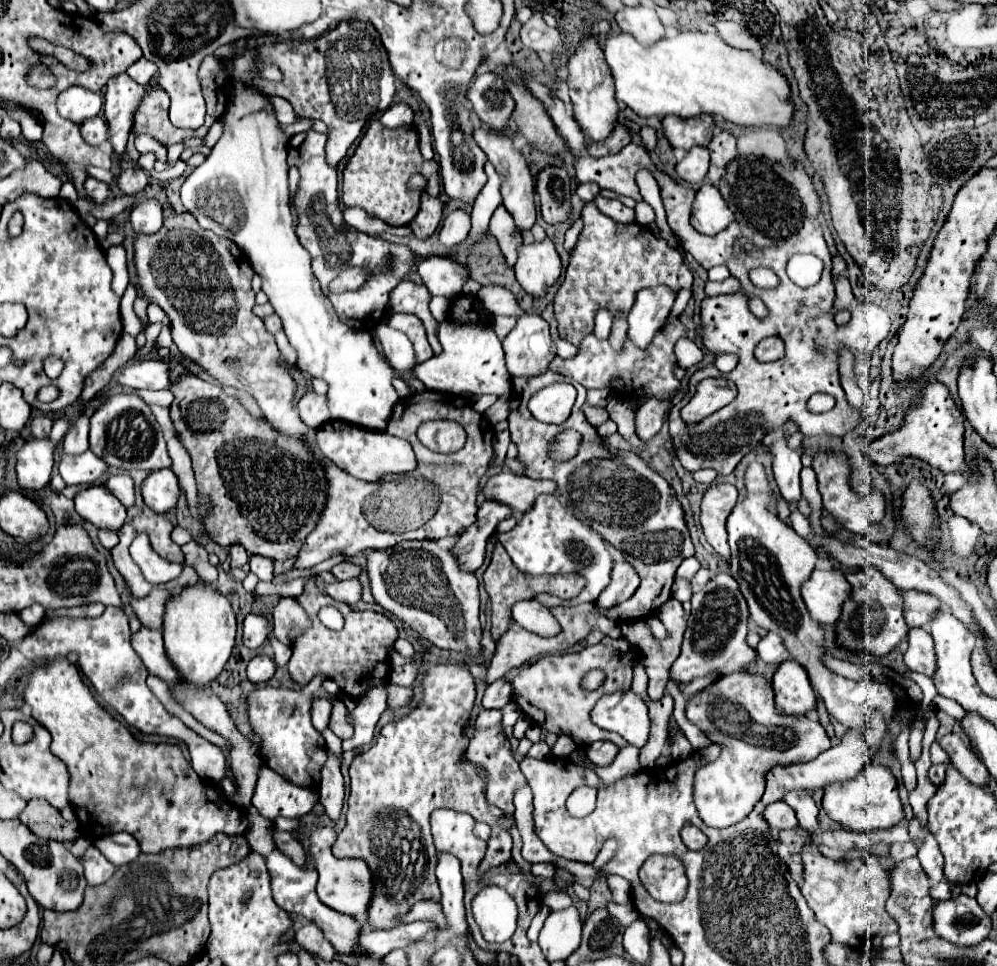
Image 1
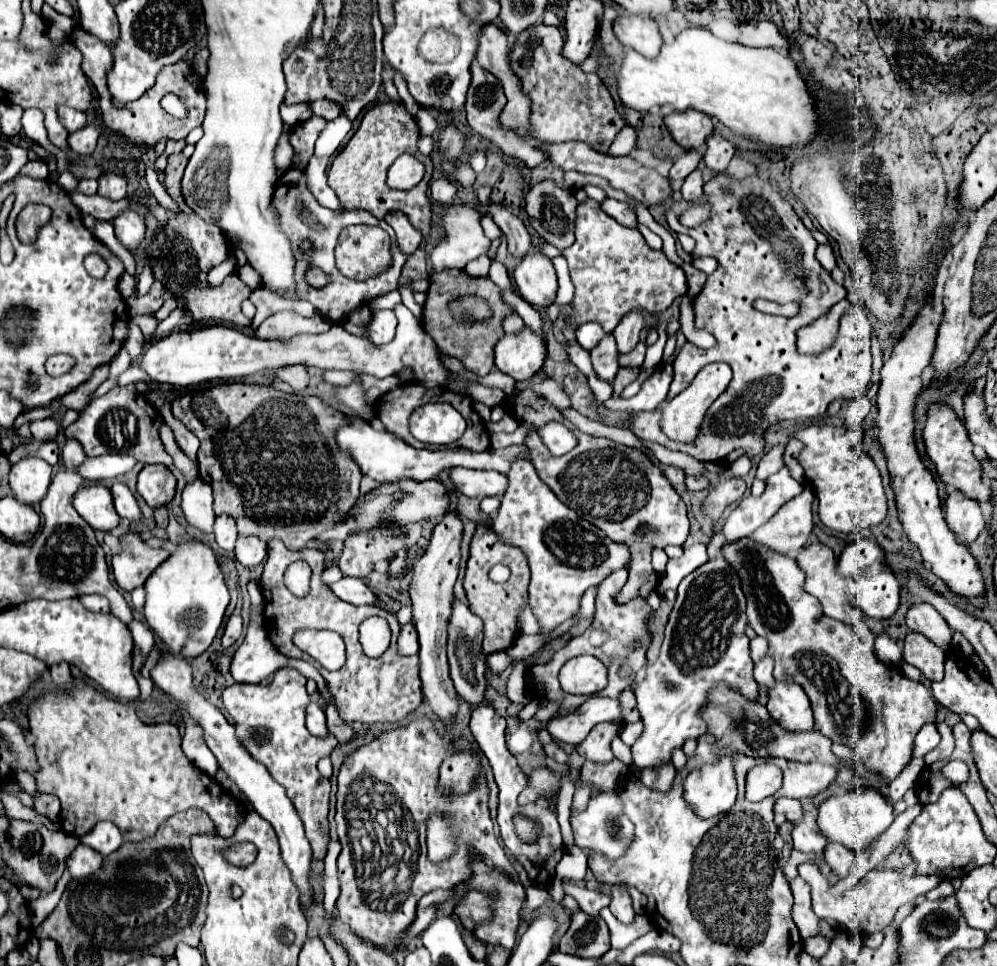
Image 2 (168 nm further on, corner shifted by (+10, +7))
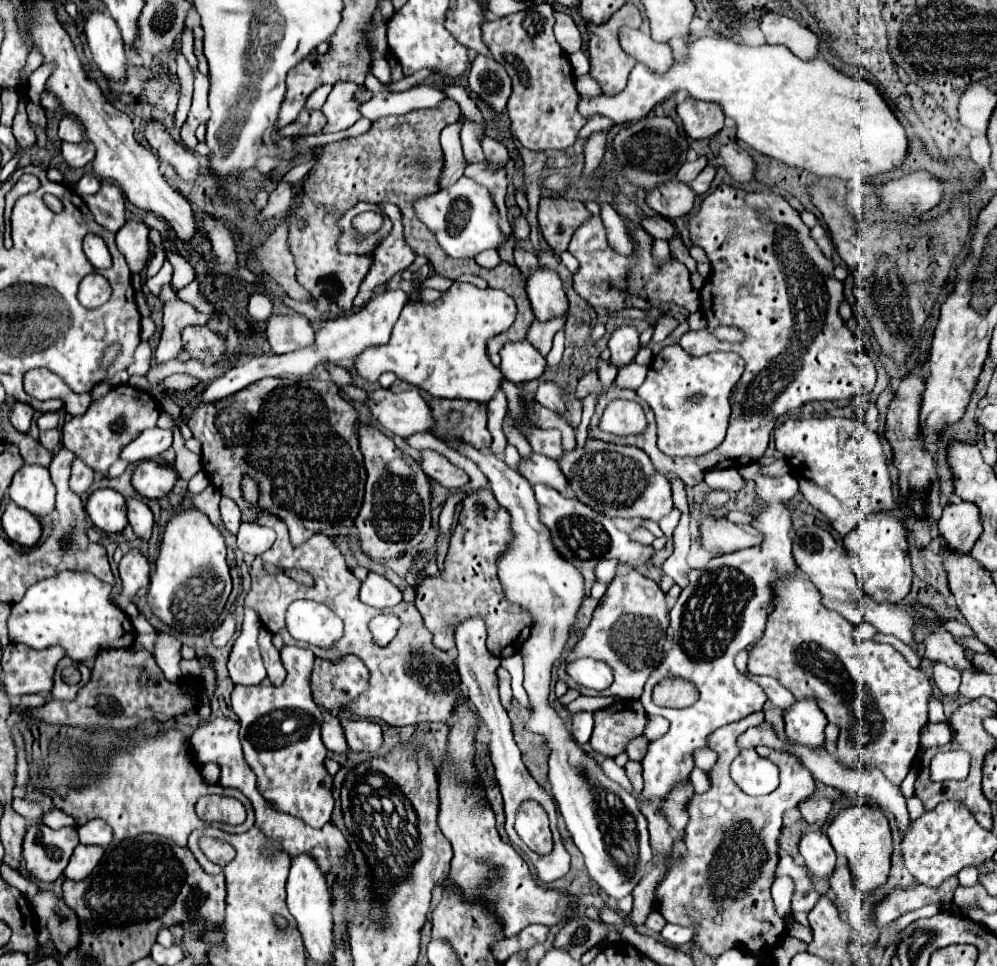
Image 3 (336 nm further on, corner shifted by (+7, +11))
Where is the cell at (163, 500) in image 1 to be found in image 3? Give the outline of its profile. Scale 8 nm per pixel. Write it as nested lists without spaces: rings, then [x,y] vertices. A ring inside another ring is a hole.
[[[156,460],[140,462],[132,474],[132,486],[136,492],[150,500],[160,500],[176,484],[176,468],[160,466]]]

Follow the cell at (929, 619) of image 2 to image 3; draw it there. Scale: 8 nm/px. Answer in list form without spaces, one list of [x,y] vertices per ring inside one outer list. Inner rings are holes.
[[[944,628],[930,632],[924,638],[924,646],[926,646],[924,658],[928,658],[930,662],[944,662],[946,666],[952,666],[958,670],[972,668],[972,664],[964,656],[964,648],[956,644],[954,636]]]

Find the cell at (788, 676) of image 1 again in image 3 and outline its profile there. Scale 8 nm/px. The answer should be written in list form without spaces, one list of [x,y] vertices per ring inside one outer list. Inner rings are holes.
[[[796,700],[794,706],[784,712],[784,722],[790,742],[806,744],[812,748],[824,746],[824,728],[828,720],[814,700]]]

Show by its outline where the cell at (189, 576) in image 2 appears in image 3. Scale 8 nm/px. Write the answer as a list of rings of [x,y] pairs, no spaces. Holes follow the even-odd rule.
[[[194,508],[178,512],[166,526],[156,570],[150,576],[146,600],[154,606],[154,616],[172,630],[200,636],[218,620],[230,590],[232,580],[226,564],[226,544],[220,530]]]

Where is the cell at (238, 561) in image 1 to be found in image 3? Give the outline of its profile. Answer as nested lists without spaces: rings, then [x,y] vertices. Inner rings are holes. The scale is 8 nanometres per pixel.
[[[222,498],[220,500],[220,512],[222,512],[224,528],[230,534],[238,534],[238,526],[240,526],[240,508],[238,508],[238,504],[230,498]]]

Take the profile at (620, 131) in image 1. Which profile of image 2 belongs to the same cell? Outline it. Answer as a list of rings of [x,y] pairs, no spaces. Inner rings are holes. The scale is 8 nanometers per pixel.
[[[539,22],[517,34],[511,46],[509,66],[519,78],[523,94],[531,100],[527,138],[541,144],[575,140],[589,144],[597,152],[607,152],[617,132],[625,126],[623,118],[615,110],[615,102],[601,78],[597,74],[585,74],[571,64],[561,54],[563,44],[565,40],[555,26]]]

